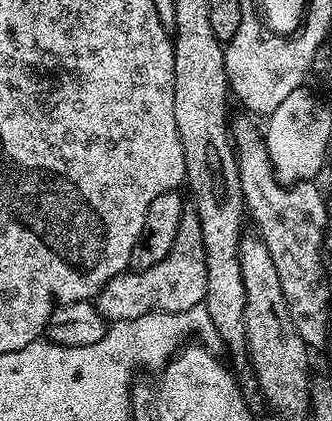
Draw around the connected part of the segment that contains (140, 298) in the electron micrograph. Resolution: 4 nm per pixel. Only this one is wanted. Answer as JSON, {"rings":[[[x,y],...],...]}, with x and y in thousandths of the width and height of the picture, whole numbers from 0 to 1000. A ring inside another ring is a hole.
{"rings":[[[560,501],[503,615],[479,615],[467,634],[346,653],[292,694],[286,722],[319,765],[392,762],[446,743],[548,743],[581,734],[614,717],[620,691],[623,606],[611,587],[611,539],[599,539],[593,506]]]}

